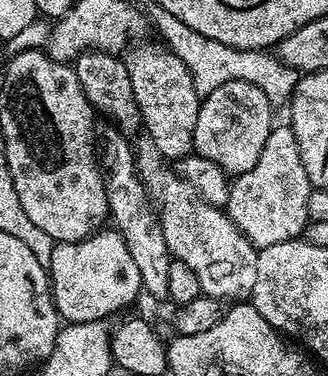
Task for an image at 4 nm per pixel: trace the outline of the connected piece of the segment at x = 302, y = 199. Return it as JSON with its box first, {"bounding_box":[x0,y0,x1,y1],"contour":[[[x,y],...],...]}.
{"bounding_box":[225,125,311,250],"contour":[[[275,125],[254,169],[235,177],[229,185],[225,212],[248,241],[259,250],[303,235],[309,223],[307,205],[311,192],[297,139],[289,125]]]}

